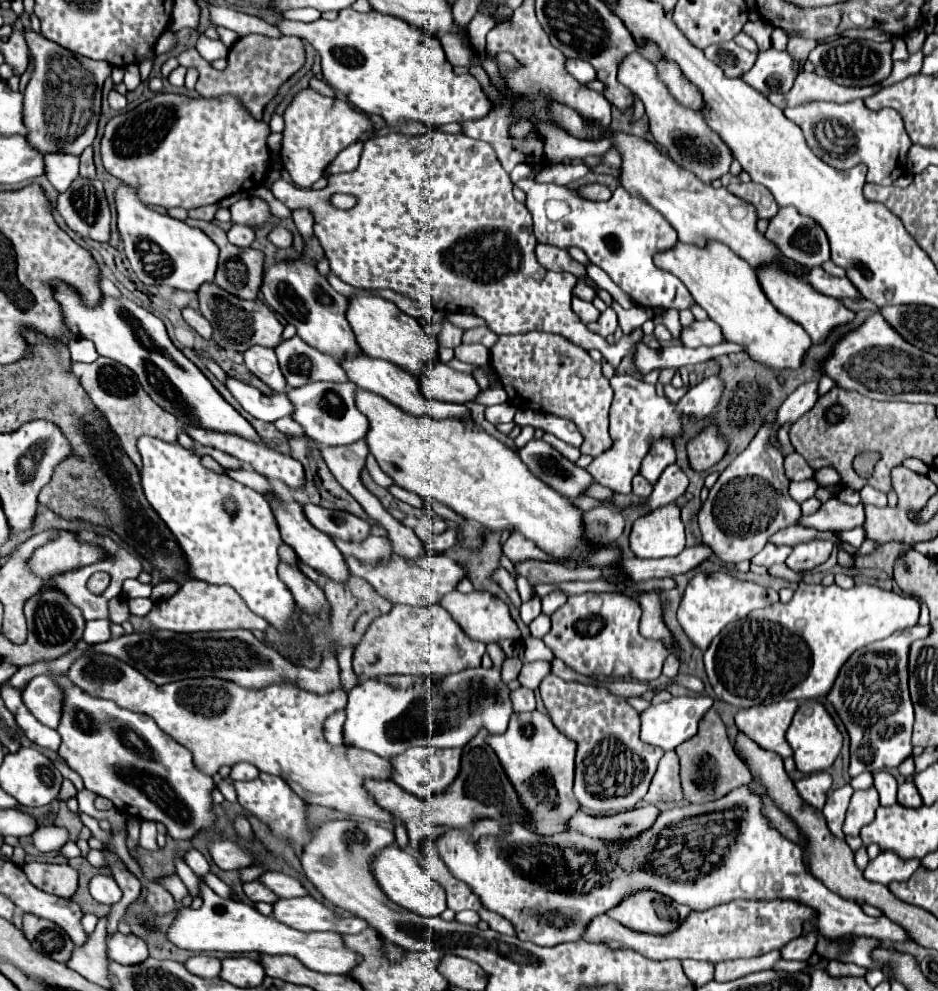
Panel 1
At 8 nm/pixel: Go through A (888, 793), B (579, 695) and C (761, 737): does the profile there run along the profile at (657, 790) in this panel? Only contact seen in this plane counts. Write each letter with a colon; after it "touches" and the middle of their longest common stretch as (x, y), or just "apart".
A: apart
B: touches (653, 774)
C: apart

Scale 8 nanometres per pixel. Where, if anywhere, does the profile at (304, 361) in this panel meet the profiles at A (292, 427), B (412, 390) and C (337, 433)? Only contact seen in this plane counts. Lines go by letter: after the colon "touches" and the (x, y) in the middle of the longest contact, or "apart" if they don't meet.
A: apart
B: touches (344, 371)
C: touches (319, 381)

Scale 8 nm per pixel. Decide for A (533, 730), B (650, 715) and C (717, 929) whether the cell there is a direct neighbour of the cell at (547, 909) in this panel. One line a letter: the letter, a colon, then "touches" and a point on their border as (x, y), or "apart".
A: touches (542, 834)
B: apart
C: touches (763, 899)

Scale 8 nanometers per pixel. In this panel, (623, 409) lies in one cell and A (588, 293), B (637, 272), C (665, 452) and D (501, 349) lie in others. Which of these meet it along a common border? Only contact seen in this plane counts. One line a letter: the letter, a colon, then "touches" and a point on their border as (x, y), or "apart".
A: apart
B: apart
C: touches (649, 449)
D: touches (608, 421)

